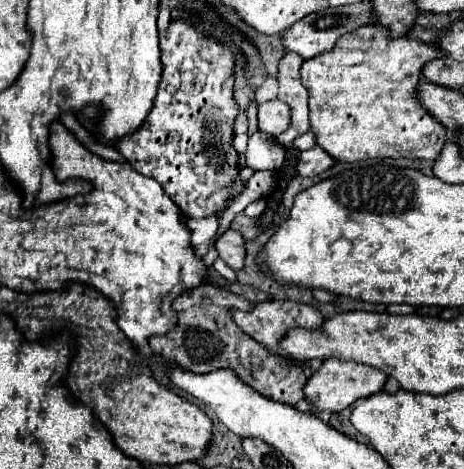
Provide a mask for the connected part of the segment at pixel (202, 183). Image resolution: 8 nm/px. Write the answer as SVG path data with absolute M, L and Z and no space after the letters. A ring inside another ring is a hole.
M183 21L169 23L167 33L159 35L159 47L163 61L163 79L153 109L143 127L139 127L135 135L127 135L123 137L123 141L115 143L115 149L131 163L137 173L155 179L163 187L165 195L169 195L185 215L207 217L211 213L219 213L227 205L227 201L237 197L245 187L245 183L239 179L237 153L231 147L233 121L237 115L237 105L233 101L235 59L223 45L205 37Z

